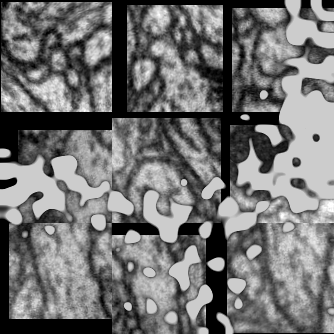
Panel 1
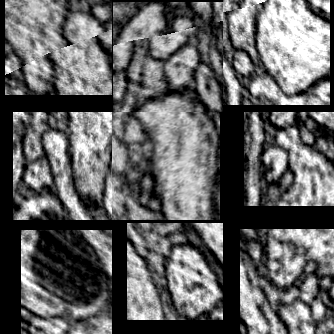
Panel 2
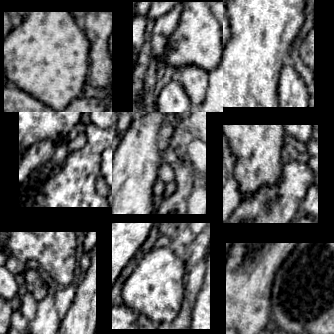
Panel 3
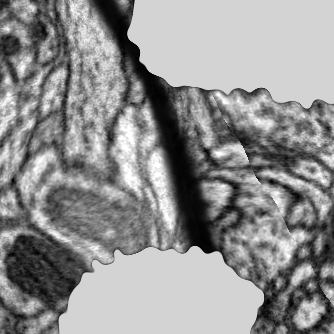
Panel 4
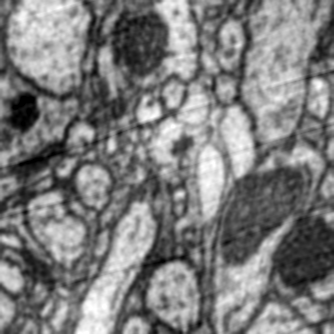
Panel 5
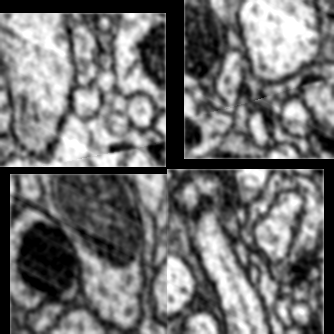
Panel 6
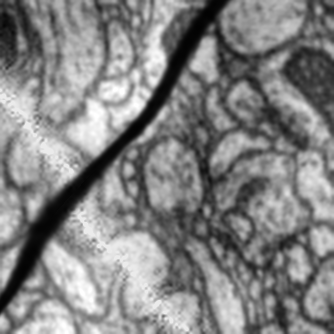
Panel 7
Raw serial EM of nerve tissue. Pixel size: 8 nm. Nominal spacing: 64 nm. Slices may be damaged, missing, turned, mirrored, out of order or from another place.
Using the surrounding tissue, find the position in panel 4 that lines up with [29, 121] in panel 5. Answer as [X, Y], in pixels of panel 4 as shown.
[292, 111]

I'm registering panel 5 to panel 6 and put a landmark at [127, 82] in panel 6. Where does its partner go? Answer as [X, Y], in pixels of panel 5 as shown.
[185, 70]

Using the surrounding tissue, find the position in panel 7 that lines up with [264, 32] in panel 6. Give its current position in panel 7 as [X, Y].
[238, 8]

